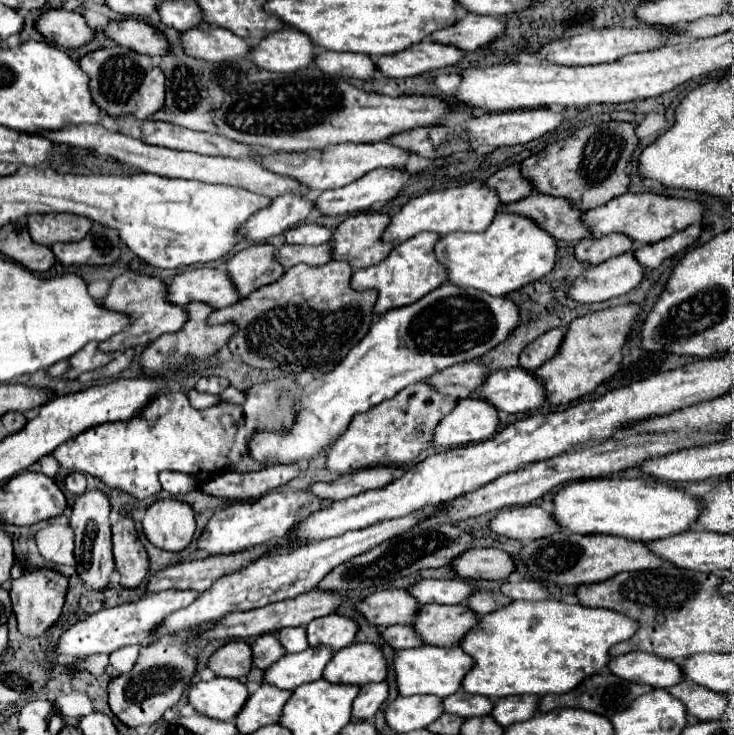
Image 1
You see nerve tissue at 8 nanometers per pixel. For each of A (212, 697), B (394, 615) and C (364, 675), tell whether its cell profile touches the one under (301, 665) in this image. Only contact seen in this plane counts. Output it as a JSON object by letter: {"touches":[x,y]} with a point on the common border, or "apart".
{"A":"apart","B":"apart","C":{"touches":[325,665]}}

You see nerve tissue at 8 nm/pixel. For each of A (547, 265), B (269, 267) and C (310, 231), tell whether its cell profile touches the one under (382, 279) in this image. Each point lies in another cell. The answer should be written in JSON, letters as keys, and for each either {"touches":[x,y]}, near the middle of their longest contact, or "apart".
{"A":{"touches":[439,260]},"B":"apart","C":"apart"}

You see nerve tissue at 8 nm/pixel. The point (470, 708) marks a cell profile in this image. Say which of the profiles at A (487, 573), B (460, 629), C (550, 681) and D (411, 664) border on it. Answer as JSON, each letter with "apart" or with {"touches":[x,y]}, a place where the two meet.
{"A":"apart","B":"apart","C":{"touches":[476,694]},"D":{"touches":[451,694]}}

